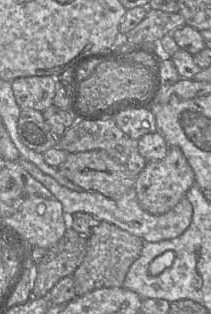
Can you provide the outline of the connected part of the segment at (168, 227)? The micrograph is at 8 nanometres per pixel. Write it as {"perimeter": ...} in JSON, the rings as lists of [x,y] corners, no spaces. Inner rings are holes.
{"perimeter":[[[21,156],[16,162],[58,199],[67,216],[71,216],[77,212],[88,213],[100,222],[113,224],[146,242],[159,242],[176,238],[180,236],[191,223],[193,208],[186,197],[182,198],[178,204],[168,212],[161,215],[151,215],[139,205],[134,188],[128,190],[119,198],[109,198],[98,192],[73,191],[59,184],[54,178],[42,172],[34,163],[24,157]]]}

